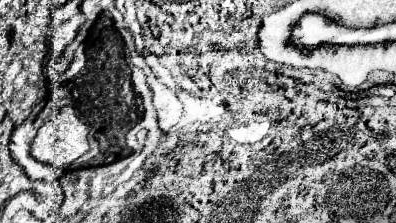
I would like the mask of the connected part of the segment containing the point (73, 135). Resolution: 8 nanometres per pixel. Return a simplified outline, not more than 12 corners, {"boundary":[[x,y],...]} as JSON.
{"boundary":[[68,106],[42,124],[32,156],[66,168],[88,148]]}

